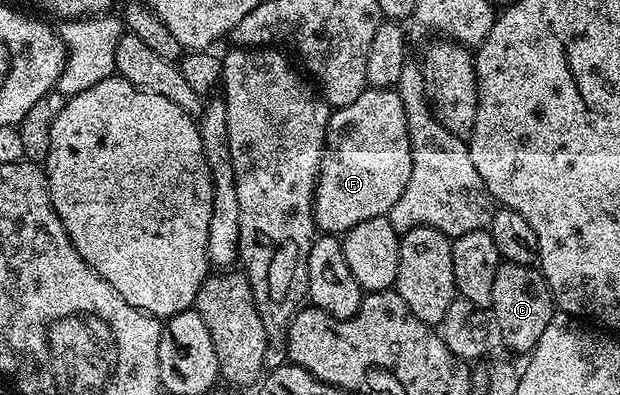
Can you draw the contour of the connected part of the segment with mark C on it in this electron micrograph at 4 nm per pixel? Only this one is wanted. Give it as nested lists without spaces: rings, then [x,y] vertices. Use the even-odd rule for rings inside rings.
[[[503,261],[496,272],[496,280],[492,283],[490,310],[497,337],[498,334],[502,337],[503,344],[512,353],[526,356],[536,348],[540,336],[544,336],[544,328],[548,328],[556,312],[556,303],[546,286],[546,278],[541,269]]]

